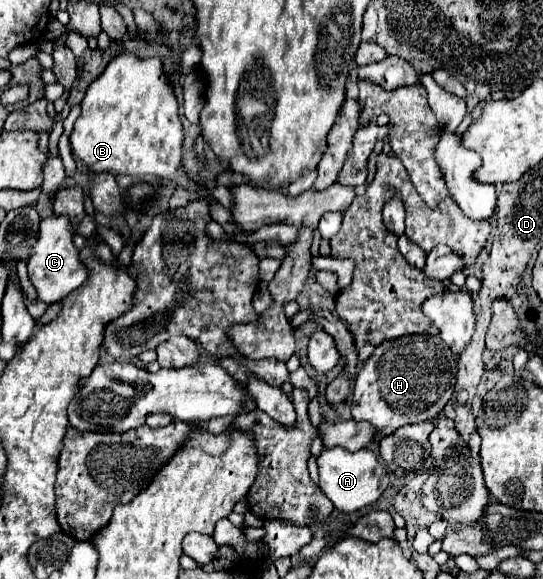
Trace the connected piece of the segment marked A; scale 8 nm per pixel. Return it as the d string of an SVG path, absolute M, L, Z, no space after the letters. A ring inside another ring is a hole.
M323 448L319 458L319 488L333 502L339 512L357 512L379 500L383 490L389 486L389 470L379 462L379 456L373 450L349 452L345 448Z

